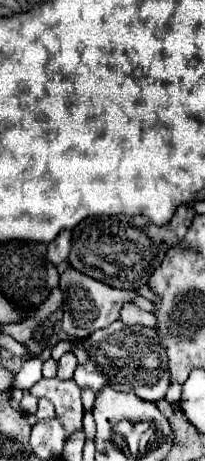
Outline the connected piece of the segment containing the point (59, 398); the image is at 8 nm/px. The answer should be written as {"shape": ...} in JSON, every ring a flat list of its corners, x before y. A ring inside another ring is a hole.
{"shape":[[40,379,30,393,34,397,44,397,52,401,52,405,58,411,58,421,66,429,68,435,82,431,82,417,84,407,80,399,80,387,74,379,62,381,62,379]]}

